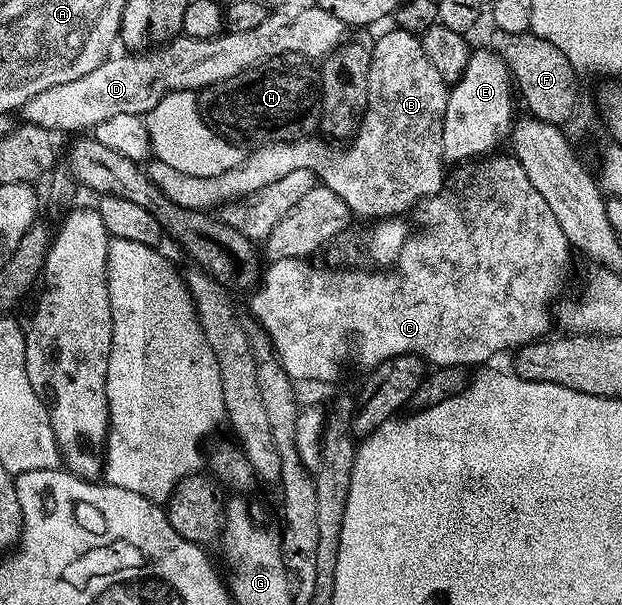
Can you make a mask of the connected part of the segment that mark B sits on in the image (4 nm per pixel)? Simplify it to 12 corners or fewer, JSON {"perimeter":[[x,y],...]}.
{"perimeter":[[420,35],[375,39],[355,137],[254,147],[205,178],[151,160],[214,211],[312,170],[352,215],[403,216],[445,181],[443,86]]}

